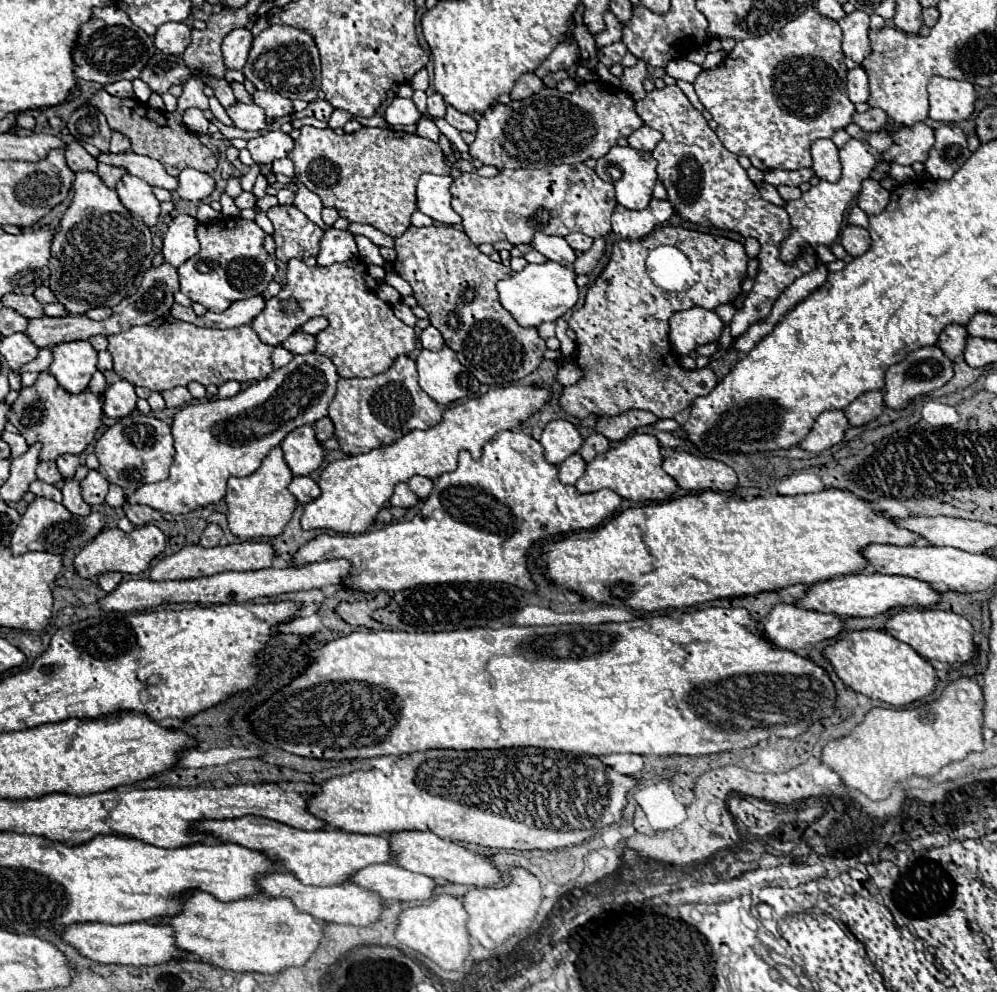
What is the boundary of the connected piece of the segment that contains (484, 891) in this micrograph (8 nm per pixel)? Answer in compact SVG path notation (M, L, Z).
M509 868L509 884L505 886L483 886L483 888L471 888L465 896L461 896L461 902L467 910L467 930L469 934L483 944L485 948L495 948L507 942L509 936L525 930L533 916L535 906L541 904L541 886L539 880L525 868Z

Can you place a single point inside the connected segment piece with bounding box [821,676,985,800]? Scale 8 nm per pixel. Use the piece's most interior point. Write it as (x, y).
(890, 744)

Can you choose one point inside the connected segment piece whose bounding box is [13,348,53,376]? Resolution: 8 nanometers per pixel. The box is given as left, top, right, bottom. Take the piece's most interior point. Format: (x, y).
(42, 362)

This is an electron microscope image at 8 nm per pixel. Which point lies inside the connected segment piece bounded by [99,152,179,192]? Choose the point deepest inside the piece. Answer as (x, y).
(152, 171)

